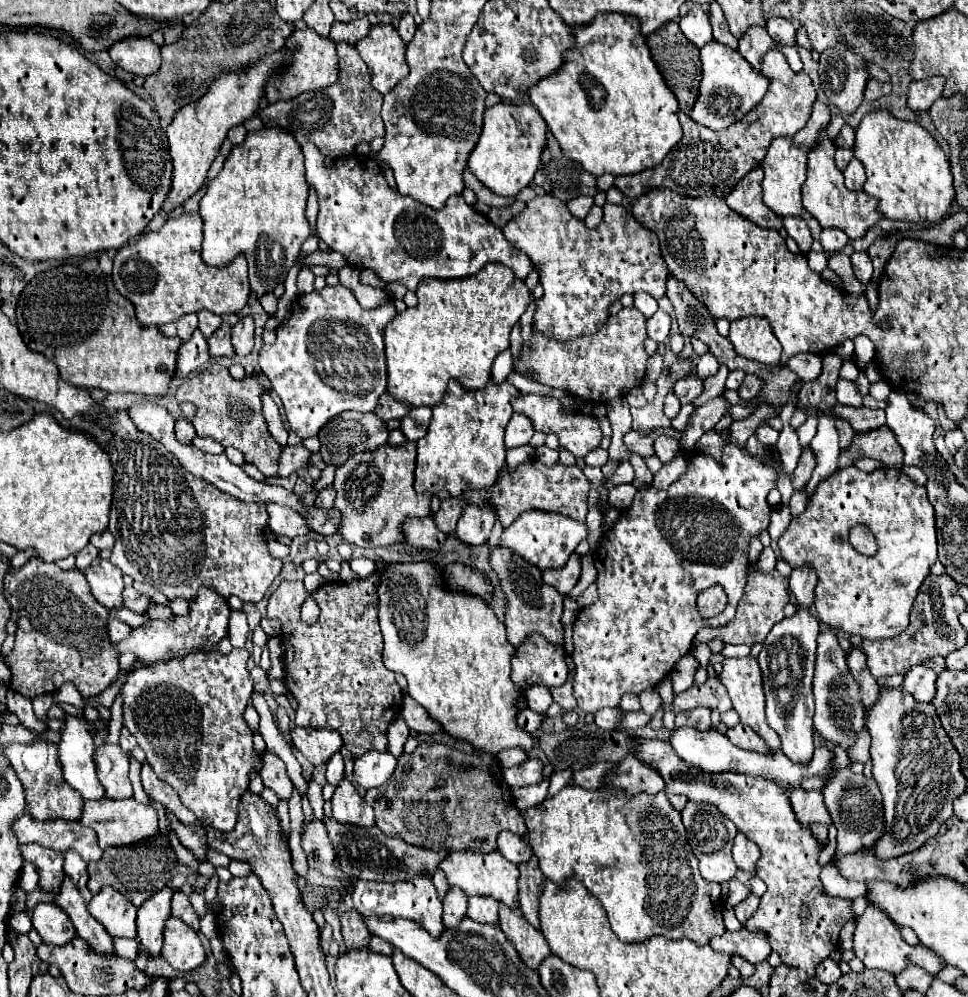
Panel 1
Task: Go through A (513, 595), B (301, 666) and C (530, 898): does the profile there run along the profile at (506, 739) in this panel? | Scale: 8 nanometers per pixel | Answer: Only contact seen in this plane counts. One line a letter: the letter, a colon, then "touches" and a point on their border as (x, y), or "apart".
A: touches (506, 635)
B: touches (380, 626)
C: apart

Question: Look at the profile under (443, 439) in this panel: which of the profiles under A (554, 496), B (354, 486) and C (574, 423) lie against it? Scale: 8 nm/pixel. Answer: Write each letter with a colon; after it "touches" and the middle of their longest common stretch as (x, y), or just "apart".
A: touches (480, 489)
B: touches (414, 474)
C: touches (512, 400)

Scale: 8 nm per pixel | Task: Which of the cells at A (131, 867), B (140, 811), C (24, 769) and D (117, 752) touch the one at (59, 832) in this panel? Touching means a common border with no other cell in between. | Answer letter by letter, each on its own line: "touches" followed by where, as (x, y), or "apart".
A: touches (98, 860)
B: touches (94, 833)
C: touches (49, 819)
D: apart

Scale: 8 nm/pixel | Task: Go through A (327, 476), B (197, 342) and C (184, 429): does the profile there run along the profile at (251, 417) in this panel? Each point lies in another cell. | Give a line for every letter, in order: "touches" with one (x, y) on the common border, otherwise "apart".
A: apart
B: touches (200, 369)
C: touches (193, 427)

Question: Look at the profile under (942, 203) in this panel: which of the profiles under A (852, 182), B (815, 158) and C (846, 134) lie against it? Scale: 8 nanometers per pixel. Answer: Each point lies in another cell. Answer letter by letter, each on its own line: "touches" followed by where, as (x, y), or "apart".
A: touches (864, 170)
B: touches (877, 200)
C: touches (855, 139)

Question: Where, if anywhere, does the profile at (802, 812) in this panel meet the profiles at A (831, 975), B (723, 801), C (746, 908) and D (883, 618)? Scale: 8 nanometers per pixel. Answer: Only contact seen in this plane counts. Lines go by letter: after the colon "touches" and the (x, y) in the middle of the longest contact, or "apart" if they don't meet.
A: apart
B: touches (794, 812)
C: apart
D: apart

